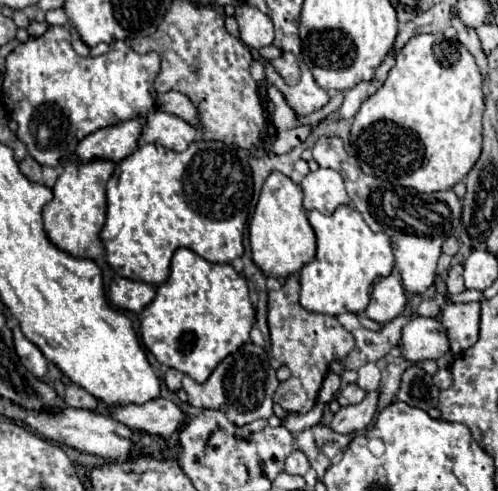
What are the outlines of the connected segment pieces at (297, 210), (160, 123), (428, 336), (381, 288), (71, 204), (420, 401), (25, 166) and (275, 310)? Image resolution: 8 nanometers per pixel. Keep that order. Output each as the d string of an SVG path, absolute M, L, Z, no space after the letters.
M272 173L260 193L254 215L248 225L252 261L264 275L270 277L288 277L300 271L316 255L316 237L306 219L306 209L302 207L302 191L290 177L282 173Z
M152 111L146 115L140 143L156 143L172 151L184 151L188 143L196 139L196 129L184 119L164 111Z
M416 317L404 327L402 349L408 361L440 359L448 353L448 337L440 319Z
M390 273L388 277L374 283L372 299L370 299L370 305L366 307L364 315L368 315L372 321L384 325L384 323L392 321L394 317L398 317L404 311L406 303L408 303L408 297L402 287L400 275Z
M70 159L62 165L60 177L52 187L54 199L42 211L46 235L60 251L66 251L78 259L92 259L92 261L104 255L104 247L98 235L106 219L106 183L112 171L114 171L114 163L104 159L96 159L88 163Z
M410 365L402 373L402 385L396 393L396 399L428 411L430 407L438 405L438 393L440 389L434 385L432 377L422 367Z
M28 155L24 161L20 161L20 171L26 175L26 179L30 179L32 183L42 183L42 173L40 173L40 165Z
M288 277L284 287L268 295L270 355L282 365L288 365L292 373L288 381L280 383L274 395L274 403L278 403L286 413L308 413L314 407L324 377L330 371L330 363L342 361L356 345L354 335L346 331L336 317L306 311L298 301L298 293L300 293L298 279Z

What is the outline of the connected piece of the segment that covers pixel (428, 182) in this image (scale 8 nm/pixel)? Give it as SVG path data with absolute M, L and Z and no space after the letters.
M420 33L396 55L396 63L384 85L362 103L350 129L350 143L356 149L358 165L366 175L416 191L446 191L462 181L480 157L482 115L482 75L470 51L460 41L446 39L442 33Z

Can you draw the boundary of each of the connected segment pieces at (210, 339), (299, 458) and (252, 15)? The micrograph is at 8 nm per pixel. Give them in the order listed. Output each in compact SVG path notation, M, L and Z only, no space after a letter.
M178 249L172 257L170 277L156 287L156 297L140 313L140 337L144 347L158 359L158 363L190 375L194 381L204 383L214 367L232 351L248 341L254 325L254 307L248 297L246 279L232 269L232 265L210 263L190 249Z
M294 451L286 459L286 473L290 473L290 475L306 475L308 469L310 469L310 463L302 451Z
M238 3L234 17L236 17L238 29L240 29L240 39L250 49L260 49L260 47L272 45L274 25L260 9L250 7L248 3Z

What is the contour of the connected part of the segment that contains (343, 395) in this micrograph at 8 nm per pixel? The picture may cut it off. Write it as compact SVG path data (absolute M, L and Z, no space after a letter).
M350 383L350 385L346 385L338 391L336 399L338 399L340 405L354 405L354 403L360 403L364 399L364 395L366 393L356 383Z

